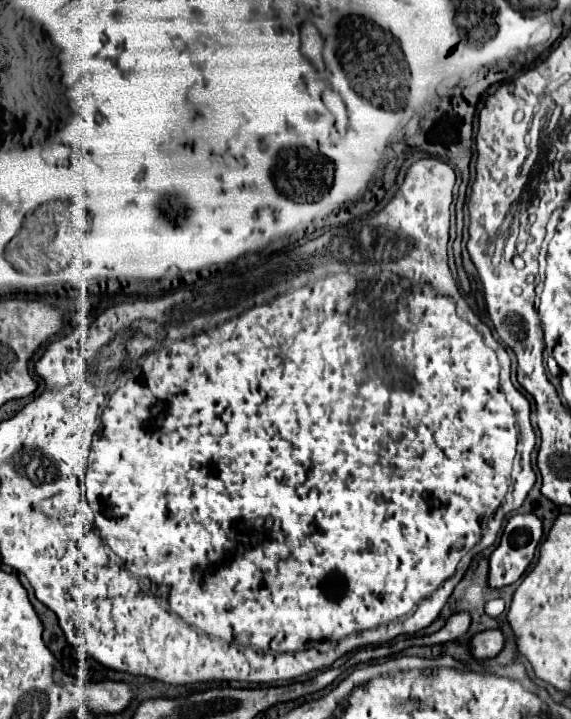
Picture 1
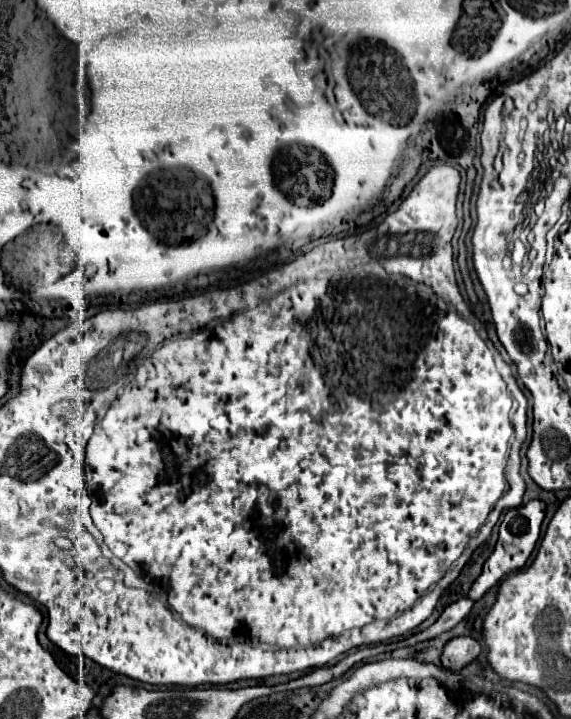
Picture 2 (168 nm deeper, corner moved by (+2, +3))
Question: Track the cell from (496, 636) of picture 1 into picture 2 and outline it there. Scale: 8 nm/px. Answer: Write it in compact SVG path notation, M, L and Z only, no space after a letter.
M455 637L451 639L441 653L441 667L449 671L461 671L471 663L481 651L481 645L473 637Z

